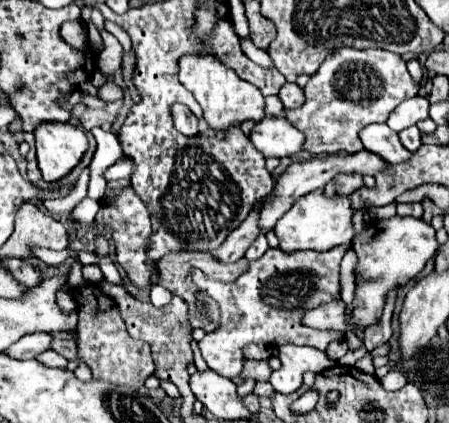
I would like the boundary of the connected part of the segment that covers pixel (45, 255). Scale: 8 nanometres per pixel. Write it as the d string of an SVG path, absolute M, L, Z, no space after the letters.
M35 249L33 251L35 257L46 263L47 265L59 265L74 253L68 249L63 251L53 251L49 249Z

